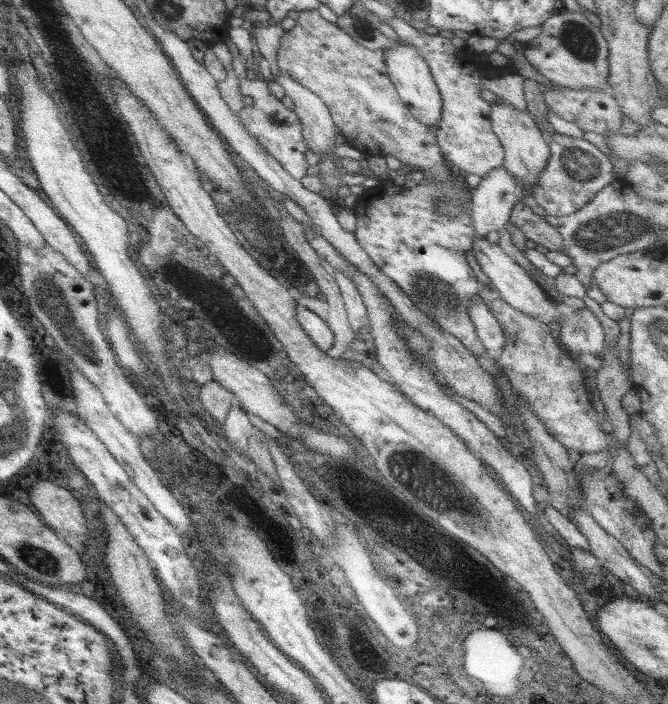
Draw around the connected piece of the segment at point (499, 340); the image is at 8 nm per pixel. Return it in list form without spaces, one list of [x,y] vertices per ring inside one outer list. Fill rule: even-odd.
[[[479,294],[468,305],[468,312],[480,342],[490,356],[497,359],[505,343],[505,334],[498,319]]]

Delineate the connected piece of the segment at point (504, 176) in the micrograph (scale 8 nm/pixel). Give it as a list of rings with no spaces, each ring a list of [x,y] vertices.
[[[504,166],[492,169],[471,192],[471,221],[475,237],[502,230],[509,223],[520,189]]]

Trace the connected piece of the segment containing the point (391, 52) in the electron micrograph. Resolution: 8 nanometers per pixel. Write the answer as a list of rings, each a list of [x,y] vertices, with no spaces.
[[[390,42],[385,52],[386,70],[406,106],[410,109],[412,116],[422,123],[424,127],[437,129],[442,116],[442,99],[438,87],[434,82],[431,70],[418,51],[409,44]]]

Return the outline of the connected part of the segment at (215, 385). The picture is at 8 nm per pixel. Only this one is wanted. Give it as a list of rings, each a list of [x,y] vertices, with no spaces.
[[[214,379],[202,385],[199,396],[204,410],[221,424],[236,401],[234,393],[225,389],[224,386]]]

